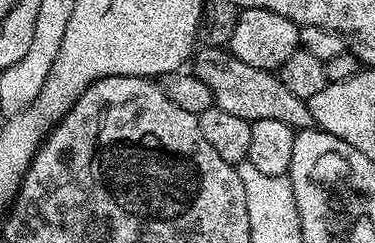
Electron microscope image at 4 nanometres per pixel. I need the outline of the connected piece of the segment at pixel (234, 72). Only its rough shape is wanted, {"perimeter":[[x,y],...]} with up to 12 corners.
{"perimeter":[[199,49],[192,72],[240,120],[314,126],[307,99],[229,49]]}

